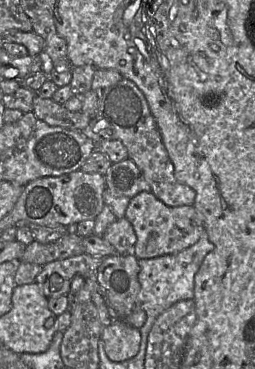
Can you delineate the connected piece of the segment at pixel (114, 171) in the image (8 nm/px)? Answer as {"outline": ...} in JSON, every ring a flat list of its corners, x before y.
{"outline":[[129,158,112,163,104,177,106,188,113,196,132,198,140,192,151,191,143,172]]}

